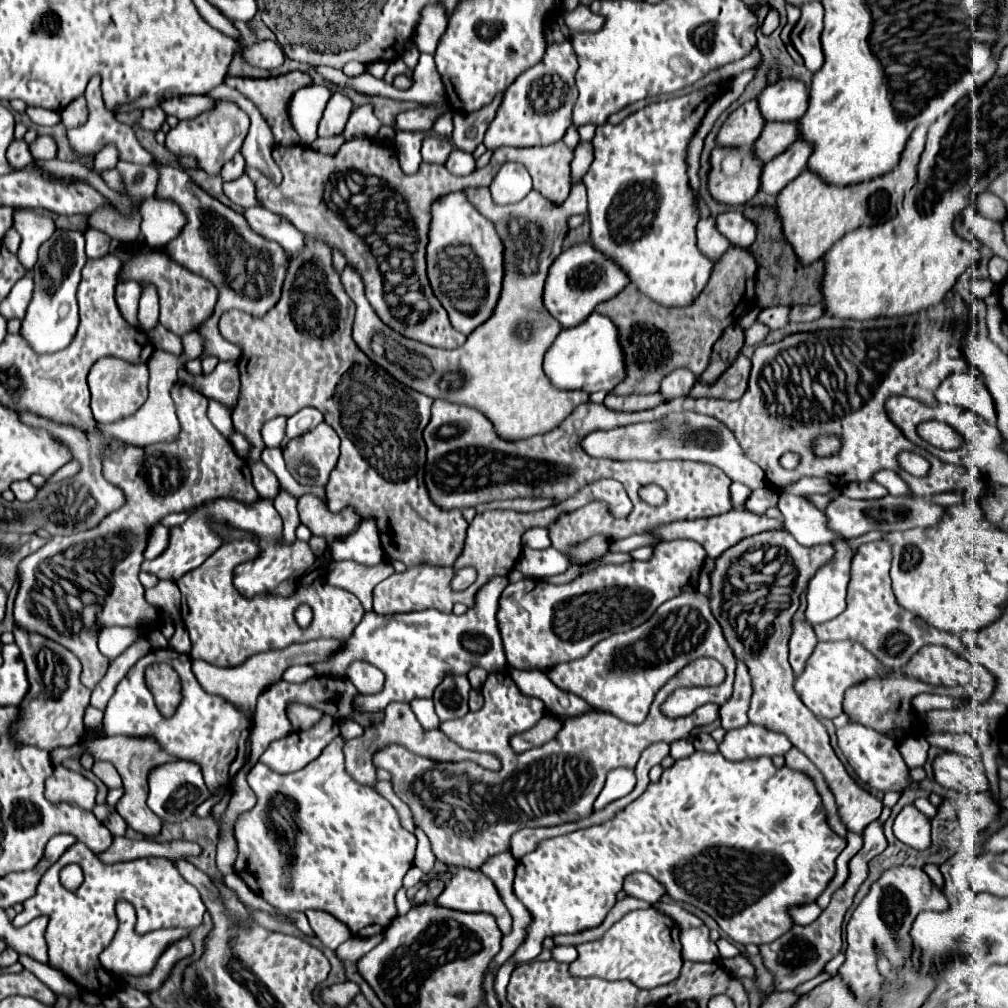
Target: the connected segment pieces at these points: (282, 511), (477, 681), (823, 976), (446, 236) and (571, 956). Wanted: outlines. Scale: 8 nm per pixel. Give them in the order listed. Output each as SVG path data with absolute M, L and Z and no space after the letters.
M280 490L280 494L273 499L273 504L282 520L284 520L284 530L282 530L280 542L282 542L282 544L292 544L292 542L296 542L294 530L296 530L296 526L300 524L298 510L296 510L296 498L290 496L288 492Z
M476 666L476 668L472 668L466 676L468 676L472 688L474 688L474 690L480 690L482 684L484 684L484 680L486 680L486 674L488 674L488 672L486 672L484 668L478 668L478 666Z
M821 973L820 975L816 976L815 978L799 985L797 988L794 989L797 993L806 993L821 984L822 982L828 980L828 978L831 978L833 975L829 973Z
M452 192L442 198L438 198L432 204L432 220L428 226L428 246L426 246L426 270L430 286L440 300L440 304L446 308L450 322L456 330L462 334L470 334L474 328L478 328L494 310L496 300L500 296L502 288L502 242L492 226L490 220L486 220L472 204L466 200L464 194Z
M554 944L554 948L550 950L552 952L552 958L554 960L558 960L558 962L572 962L572 960L576 960L576 956L578 956L578 952L576 952L576 948L574 946L560 946L560 944Z

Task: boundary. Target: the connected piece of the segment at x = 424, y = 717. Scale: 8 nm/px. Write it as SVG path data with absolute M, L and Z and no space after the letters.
M412 700L410 702L410 706L412 706L412 712L416 714L416 718L420 720L420 724L424 726L424 728L428 728L428 730L432 730L432 728L438 728L440 726L440 720L438 720L438 716L436 716L436 712L434 712L434 704L432 704L432 700Z

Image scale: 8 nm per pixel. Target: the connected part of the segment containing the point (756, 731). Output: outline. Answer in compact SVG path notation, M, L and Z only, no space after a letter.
M746 724L744 728L728 730L720 742L720 752L728 760L746 760L760 756L784 756L792 748L790 740L784 734L770 732L764 726Z

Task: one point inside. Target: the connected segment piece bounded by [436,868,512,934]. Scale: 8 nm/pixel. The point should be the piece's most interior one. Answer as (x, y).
(469, 890)

